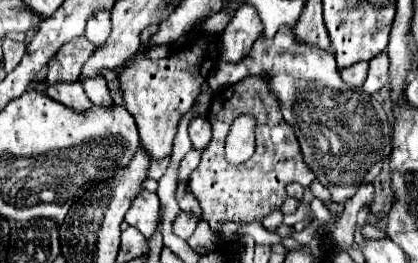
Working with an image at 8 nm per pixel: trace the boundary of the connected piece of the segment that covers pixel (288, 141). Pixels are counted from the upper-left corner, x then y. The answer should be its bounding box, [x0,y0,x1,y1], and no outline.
[187,76,315,234]

